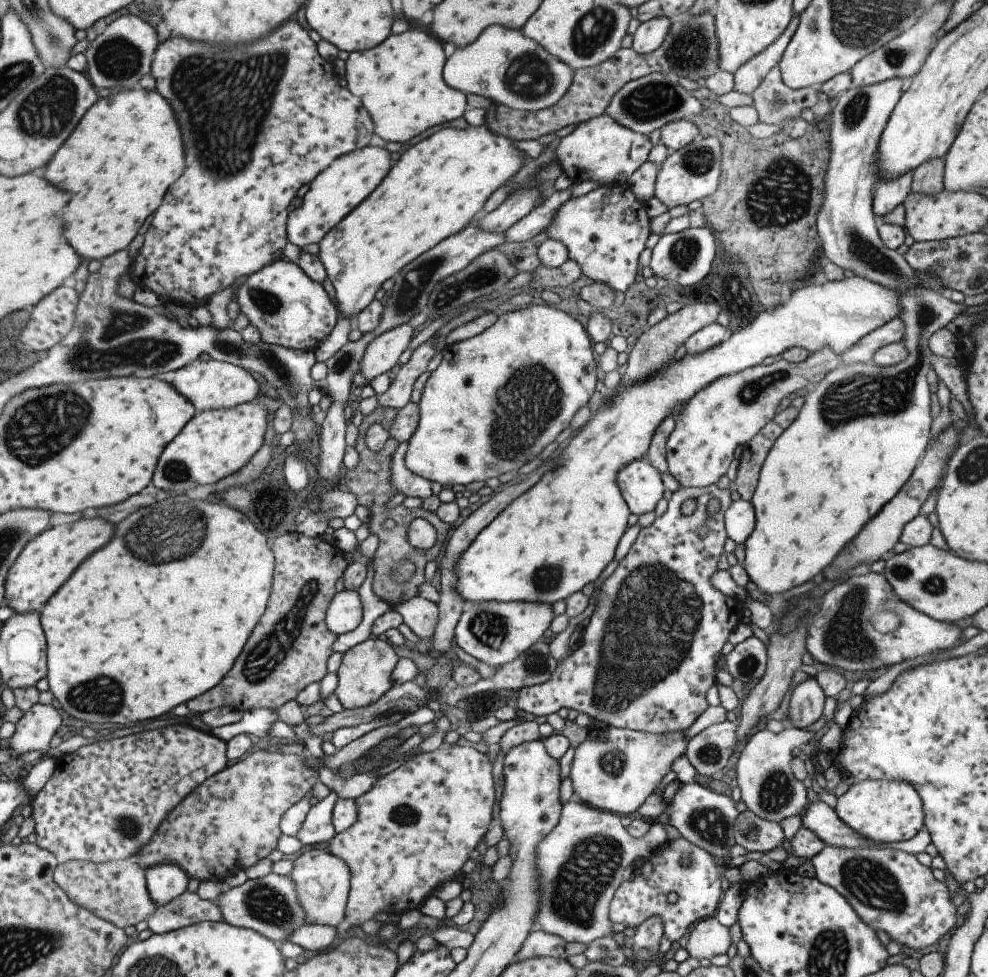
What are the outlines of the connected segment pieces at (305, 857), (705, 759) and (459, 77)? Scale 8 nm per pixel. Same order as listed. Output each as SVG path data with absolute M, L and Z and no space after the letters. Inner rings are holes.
M319 849L303 852L293 863L289 874L297 890L297 900L306 914L307 925L319 924L337 927L345 920L344 912L350 886L349 869L343 860Z
M724 720L710 725L688 740L686 757L695 772L715 777L727 764L735 748L736 722Z
M491 24L463 48L456 47L445 59L443 82L465 94L477 94L507 108L535 112L555 104L569 85L573 74L570 68L545 52L537 42L523 36L520 29Z

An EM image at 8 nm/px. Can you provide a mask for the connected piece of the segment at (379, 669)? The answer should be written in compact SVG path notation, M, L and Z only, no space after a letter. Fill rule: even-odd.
M368 638L363 642L349 647L342 653L341 664L336 670L337 686L334 694L344 709L363 708L379 700L391 688L391 672L398 661L397 654L391 645L379 638Z

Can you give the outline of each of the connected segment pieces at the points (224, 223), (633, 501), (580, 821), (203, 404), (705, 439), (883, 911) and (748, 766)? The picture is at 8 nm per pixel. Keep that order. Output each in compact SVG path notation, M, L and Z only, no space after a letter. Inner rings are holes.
M295 17L283 22L283 26L279 26L269 36L265 36L253 44L233 46L231 50L219 48L219 46L209 46L209 44L193 44L187 40L181 40L181 36L179 38L171 36L161 41L153 53L150 74L155 80L154 90L157 90L173 108L173 114L175 114L175 120L177 120L177 126L181 132L185 168L181 176L167 188L161 204L153 211L153 218L143 235L143 243L136 256L132 258L130 277L136 286L151 290L163 301L169 300L175 305L192 309L203 305L217 290L229 288L239 278L249 276L266 264L277 260L281 256L283 246L288 242L286 239L287 206L295 198L295 192L303 184L309 184L338 156L367 146L373 136L373 123L361 101L347 87L339 86L339 78L332 69L332 62L319 56L316 44L307 35L307 29L294 19ZM215 70L223 70L223 78L227 78L227 84L223 84L223 80L215 74Z
M645 459L625 464L617 472L617 486L629 512L638 515L653 511L665 489L661 473Z
M569 800L560 808L557 824L535 848L535 870L541 892L537 894L537 916L534 930L547 934L555 934L565 942L581 942L589 944L602 936L619 938L612 930L612 922L608 918L610 900L617 887L623 881L623 872L637 858L649 858L666 843L667 834L663 824L652 821L649 830L639 838L631 837L619 821L620 816L591 808L577 800Z
M195 359L187 366L174 371L170 384L178 394L185 397L185 400L189 400L195 413L203 410L228 409L251 402L259 392L259 383L249 372L241 367L211 359L205 362Z
M829 346L808 354L800 363L775 360L765 366L746 368L741 372L717 378L696 392L675 414L674 427L665 441L668 473L681 487L714 485L738 454L738 447L751 440L775 416L781 398L799 388L819 382L827 372L837 368L837 356Z
M825 845L813 858L810 858L815 878L827 886L833 887L871 930L881 930L889 940L911 950L923 950L941 942L947 932L952 932L961 918L957 917L956 906L951 902L954 893L949 894L947 886L931 875L931 869L923 866L916 855L893 848L843 848Z
M767 729L759 730L746 741L735 762L736 786L740 790L740 800L746 810L766 821L779 822L791 816L801 816L806 808L803 783L794 778L790 769L791 750L806 744L813 738L812 731L783 729L775 734Z

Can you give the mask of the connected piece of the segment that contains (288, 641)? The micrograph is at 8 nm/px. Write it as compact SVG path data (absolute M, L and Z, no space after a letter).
M297 531L277 536L268 545L273 553L273 572L265 610L229 672L213 688L186 702L191 713L199 714L221 706L242 712L252 708L276 711L286 702L293 701L297 692L308 684L319 682L327 674L326 662L333 652L332 646L337 636L325 626L325 611L336 593L335 582L342 577L347 566L344 556L321 537L307 538Z

